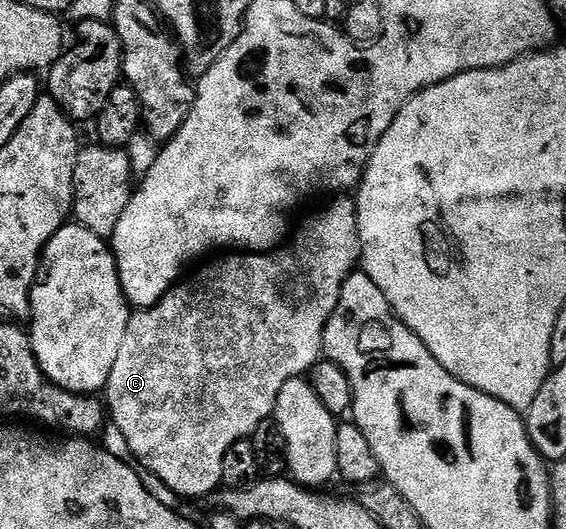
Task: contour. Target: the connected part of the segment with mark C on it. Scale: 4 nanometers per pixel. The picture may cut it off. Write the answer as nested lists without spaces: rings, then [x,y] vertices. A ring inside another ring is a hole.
[[[335,196],[324,210],[316,212],[299,226],[299,231],[290,235],[286,244],[266,254],[250,252],[227,252],[222,256],[212,257],[212,262],[204,261],[199,271],[190,278],[184,277],[175,283],[167,295],[147,310],[135,310],[125,328],[125,340],[121,340],[121,349],[117,352],[117,361],[113,363],[113,372],[109,372],[109,380],[105,387],[105,406],[109,411],[110,421],[121,433],[131,449],[132,459],[150,477],[161,480],[180,499],[203,498],[215,493],[221,486],[221,460],[225,460],[225,452],[233,448],[233,444],[250,439],[262,422],[272,417],[271,409],[275,406],[274,422],[279,426],[281,436],[287,449],[286,473],[304,488],[323,488],[327,481],[337,474],[337,418],[336,415],[321,404],[317,392],[313,392],[310,381],[306,377],[295,378],[298,374],[306,375],[323,354],[323,333],[329,324],[329,316],[337,308],[337,300],[341,300],[341,288],[345,280],[356,269],[360,261],[359,253],[359,216],[355,212],[355,198],[351,196]]]

